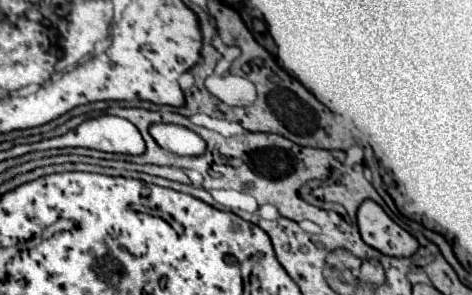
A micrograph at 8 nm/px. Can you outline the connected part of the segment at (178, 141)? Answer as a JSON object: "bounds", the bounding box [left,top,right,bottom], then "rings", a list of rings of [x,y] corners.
{"bounds":[150,124,206,156],"rings":[[[154,124],[150,134],[160,148],[176,156],[202,156],[206,152],[206,142],[198,134],[176,124]]]}

